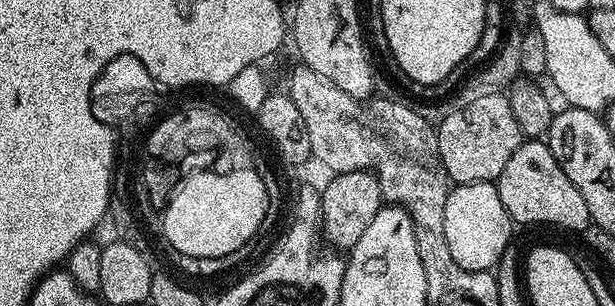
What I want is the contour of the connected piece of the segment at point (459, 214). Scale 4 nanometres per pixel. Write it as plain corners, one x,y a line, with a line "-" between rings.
460,183
449,188
444,208
444,237
448,237
448,249
460,269
488,271
497,268
502,255
511,246
512,220
500,201
500,193
494,183

